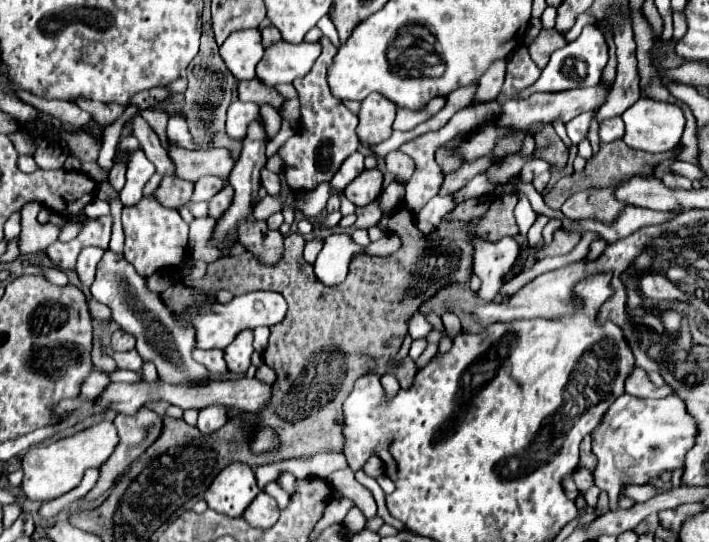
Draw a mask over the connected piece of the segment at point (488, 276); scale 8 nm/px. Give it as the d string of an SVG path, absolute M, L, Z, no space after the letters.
M503 237L497 243L487 243L477 239L477 243L473 245L475 245L473 271L481 279L481 289L477 291L477 295L483 301L489 301L499 293L503 285L503 277L513 267L519 255L519 243L513 237Z

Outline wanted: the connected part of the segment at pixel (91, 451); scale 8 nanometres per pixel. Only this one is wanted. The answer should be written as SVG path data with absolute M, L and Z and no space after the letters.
M101 421L71 437L59 439L51 445L31 447L23 455L23 471L25 471L25 479L21 483L23 495L31 501L49 501L49 499L69 493L81 483L83 473L87 469L101 467L103 461L107 461L107 457L115 451L117 443L119 443L119 435L117 435L115 425L111 421Z

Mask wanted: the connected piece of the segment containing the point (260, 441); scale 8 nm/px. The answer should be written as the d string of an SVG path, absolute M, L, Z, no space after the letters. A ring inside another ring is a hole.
M263 427L263 429L259 431L259 437L255 437L253 441L255 441L255 443L253 443L251 447L253 447L253 451L255 451L255 453L269 451L269 449L275 449L275 447L279 445L279 441L277 441L275 433L273 433L269 427Z

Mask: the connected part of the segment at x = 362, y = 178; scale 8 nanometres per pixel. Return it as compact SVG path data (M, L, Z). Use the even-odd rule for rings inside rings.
M377 167L365 169L363 173L359 173L359 177L355 177L347 185L345 197L357 207L363 207L373 203L381 195L381 185L383 185L383 173Z

